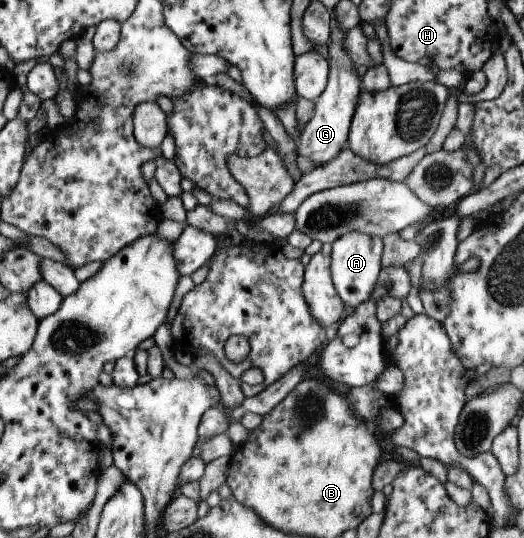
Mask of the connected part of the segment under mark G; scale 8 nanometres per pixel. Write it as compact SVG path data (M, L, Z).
M332 16L330 42L327 42L328 66L327 83L320 96L313 102L312 118L306 123L296 138L295 153L304 156L315 166L322 166L332 160L346 146L349 124L354 114L355 104L361 90L361 70L347 58L341 47L345 33L338 30Z

